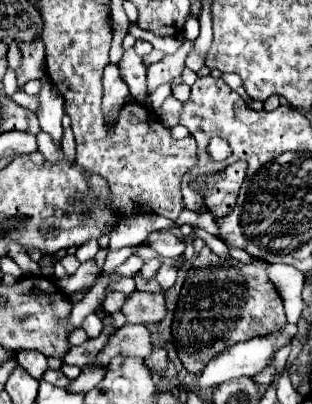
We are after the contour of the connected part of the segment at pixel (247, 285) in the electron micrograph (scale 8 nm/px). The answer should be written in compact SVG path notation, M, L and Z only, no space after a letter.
M204 248L192 262L180 298L178 306L174 312L174 322L172 322L172 342L176 346L178 358L182 366L190 374L200 374L202 368L226 346L246 342L256 336L268 336L280 328L286 326L286 316L284 316L284 306L282 298L278 296L274 284L268 280L266 274L266 262L256 260L252 264L242 264L234 258L218 258L216 254L210 252L210 248Z

